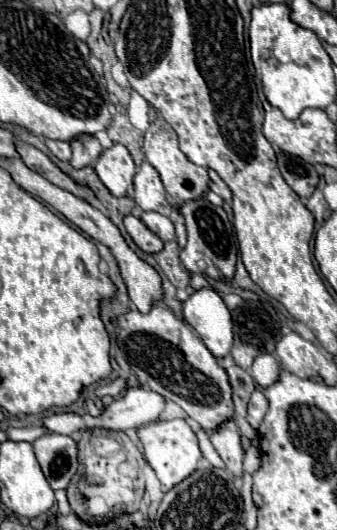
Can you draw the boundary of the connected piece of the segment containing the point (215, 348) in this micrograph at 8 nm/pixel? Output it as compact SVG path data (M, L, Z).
M200 289L184 303L184 319L200 335L208 351L222 359L232 349L232 317L214 289Z

